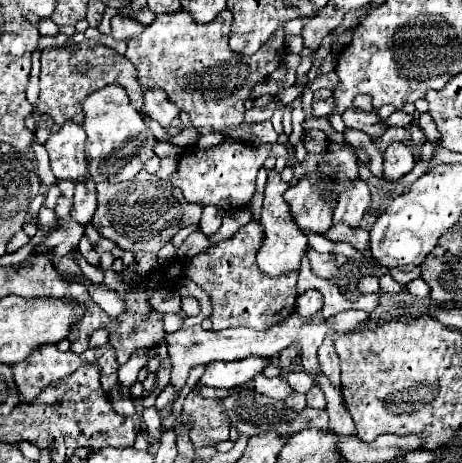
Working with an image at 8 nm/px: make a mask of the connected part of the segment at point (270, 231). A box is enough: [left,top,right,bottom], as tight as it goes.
[257,171,307,277]

